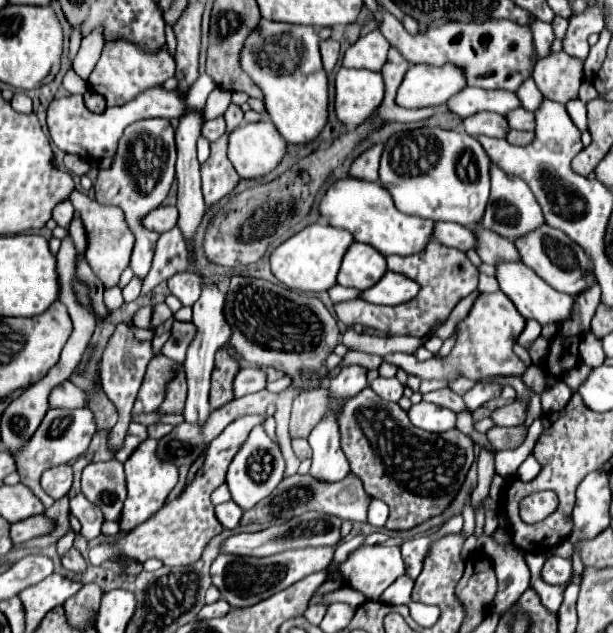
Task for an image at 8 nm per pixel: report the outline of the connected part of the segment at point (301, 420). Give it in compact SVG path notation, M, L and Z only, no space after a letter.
M318 389L318 391L304 391L294 399L292 417L290 417L290 437L292 439L298 439L298 437L308 439L310 431L326 415L328 397L330 397L328 389Z

